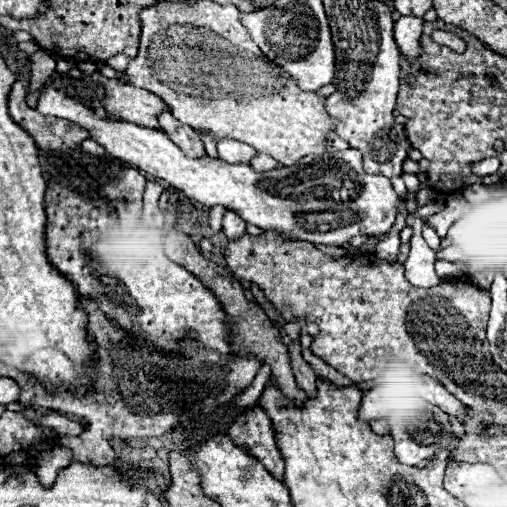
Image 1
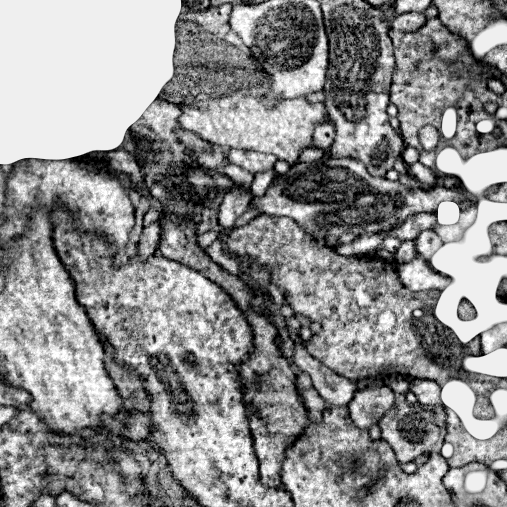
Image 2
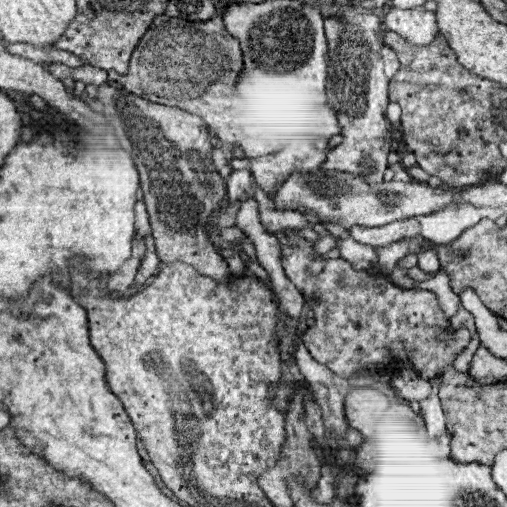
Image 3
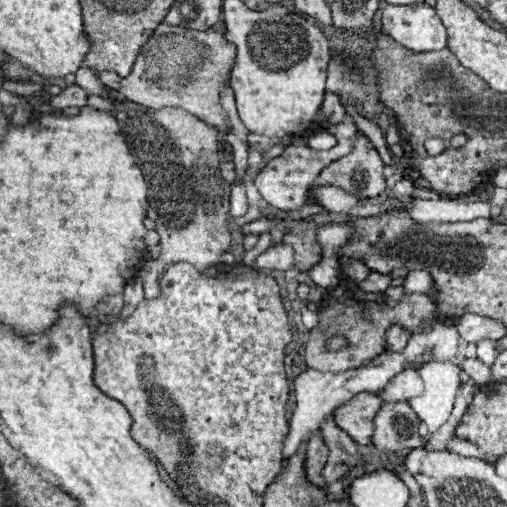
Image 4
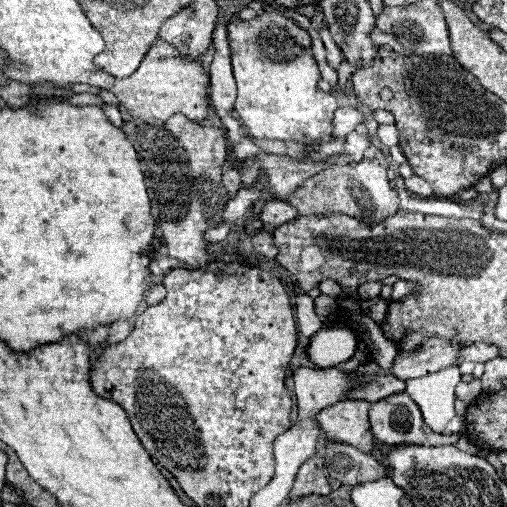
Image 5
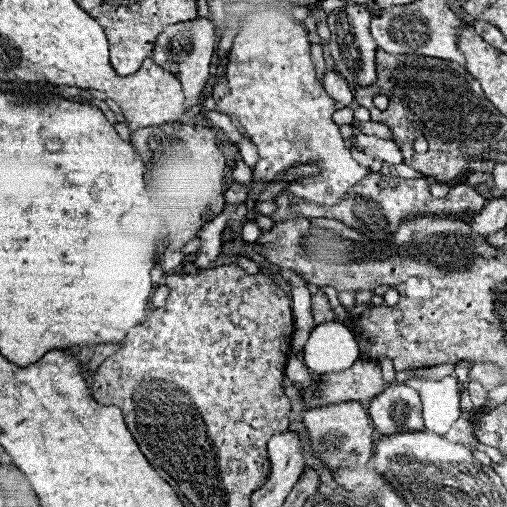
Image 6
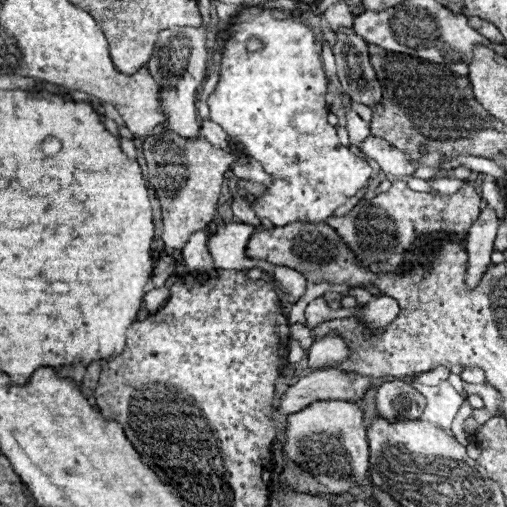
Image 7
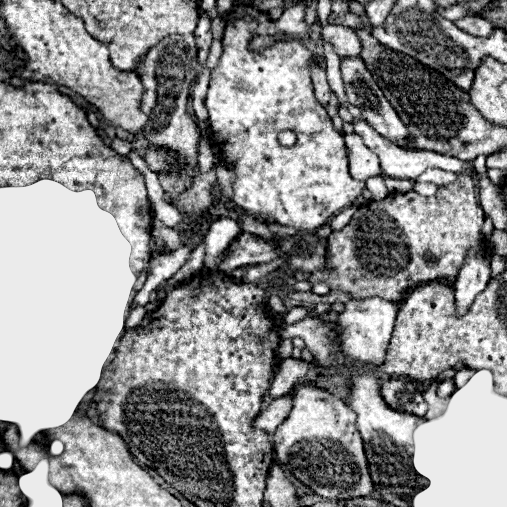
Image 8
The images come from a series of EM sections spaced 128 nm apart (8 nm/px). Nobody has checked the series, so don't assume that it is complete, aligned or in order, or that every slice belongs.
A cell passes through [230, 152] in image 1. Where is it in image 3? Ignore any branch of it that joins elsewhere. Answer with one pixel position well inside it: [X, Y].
[300, 155]

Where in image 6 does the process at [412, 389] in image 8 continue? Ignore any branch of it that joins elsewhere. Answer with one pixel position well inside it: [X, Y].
[399, 411]

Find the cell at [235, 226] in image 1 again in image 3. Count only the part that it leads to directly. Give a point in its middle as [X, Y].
[239, 184]

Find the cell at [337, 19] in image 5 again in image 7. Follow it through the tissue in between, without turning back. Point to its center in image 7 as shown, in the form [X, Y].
[356, 75]

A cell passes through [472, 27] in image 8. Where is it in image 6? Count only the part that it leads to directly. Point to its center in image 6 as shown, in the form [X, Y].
[487, 31]

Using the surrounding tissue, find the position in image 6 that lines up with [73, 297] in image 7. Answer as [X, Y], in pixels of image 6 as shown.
[73, 297]

